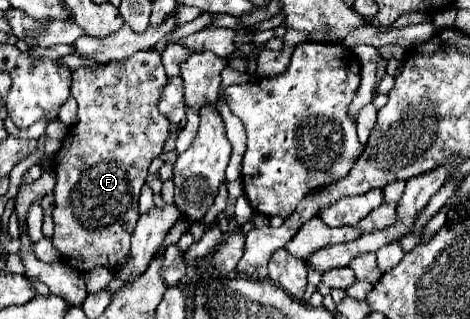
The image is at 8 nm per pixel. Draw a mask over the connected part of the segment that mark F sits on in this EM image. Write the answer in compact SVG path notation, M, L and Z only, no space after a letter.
M156 50L136 52L134 56L130 56L126 60L112 60L108 64L98 64L96 68L82 66L82 68L78 68L78 70L72 72L72 96L78 102L78 124L68 130L66 140L64 140L60 152L54 158L56 186L54 186L54 212L52 212L52 218L54 218L54 236L52 236L52 242L54 242L54 248L60 252L62 262L66 262L68 266L72 266L80 274L84 274L84 272L88 272L92 268L98 268L98 266L104 266L104 268L108 268L112 272L118 272L118 270L126 268L126 264L128 264L128 258L130 258L130 236L132 236L134 224L136 224L136 220L140 216L138 214L140 188L144 186L144 180L146 180L148 166L150 166L152 158L156 158L162 152L164 142L170 136L170 120L158 110L158 102L162 98L162 90L166 86L166 80L168 80L168 76L164 72L164 66L162 66L162 60L160 60L160 52L156 52Z

